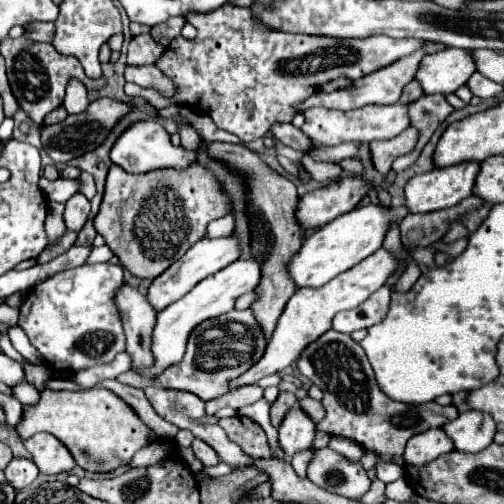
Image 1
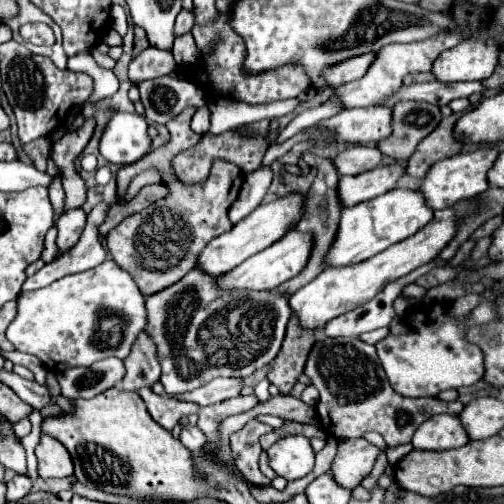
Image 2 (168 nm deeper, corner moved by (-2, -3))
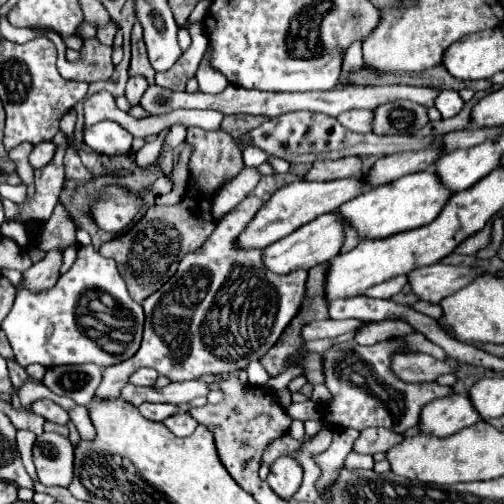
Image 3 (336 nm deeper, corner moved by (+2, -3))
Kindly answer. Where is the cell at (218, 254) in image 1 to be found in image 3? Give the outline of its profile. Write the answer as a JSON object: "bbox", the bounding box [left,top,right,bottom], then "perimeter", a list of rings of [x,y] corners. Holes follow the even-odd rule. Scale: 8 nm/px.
{"bbox":[237,174,365,248],"perimeter":[[[361,174],[331,180],[331,182],[305,182],[305,180],[291,182],[291,184],[283,186],[281,190],[277,190],[271,196],[271,200],[257,212],[257,216],[249,222],[245,232],[239,236],[237,244],[241,248],[267,248],[269,244],[281,240],[283,236],[291,234],[299,226],[307,224],[309,220],[337,210],[341,204],[359,196],[361,192],[365,192],[365,184],[361,184]]]}

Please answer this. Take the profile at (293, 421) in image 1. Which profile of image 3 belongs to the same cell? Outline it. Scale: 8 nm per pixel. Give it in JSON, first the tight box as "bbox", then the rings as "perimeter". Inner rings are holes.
{"bbox":[267,456,303,500],"perimeter":[[[281,456],[271,464],[271,474],[267,482],[279,498],[293,500],[293,494],[301,486],[301,478],[303,478],[301,466],[291,456]]]}

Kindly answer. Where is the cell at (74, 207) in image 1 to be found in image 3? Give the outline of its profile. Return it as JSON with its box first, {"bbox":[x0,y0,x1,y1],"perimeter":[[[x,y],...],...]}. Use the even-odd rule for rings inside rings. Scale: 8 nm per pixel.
{"bbox":[19,252,63,292],"perimeter":[[[47,252],[47,256],[33,264],[29,270],[23,272],[25,284],[19,284],[19,288],[29,288],[29,292],[43,292],[45,288],[53,288],[53,284],[59,278],[63,256],[61,252]]]}

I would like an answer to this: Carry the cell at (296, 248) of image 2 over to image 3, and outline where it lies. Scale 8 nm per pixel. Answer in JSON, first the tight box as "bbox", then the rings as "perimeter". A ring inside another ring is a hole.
{"bbox":[263,212,349,274],"perimeter":[[[339,212],[319,216],[317,220],[311,220],[309,224],[303,224],[301,228],[297,228],[297,232],[291,232],[289,236],[267,246],[265,254],[263,254],[263,262],[269,270],[273,270],[277,274],[289,274],[289,272],[301,270],[301,268],[311,270],[313,266],[327,262],[339,254],[343,240],[345,240],[345,228],[347,226],[349,226],[349,222],[345,222]]]}

